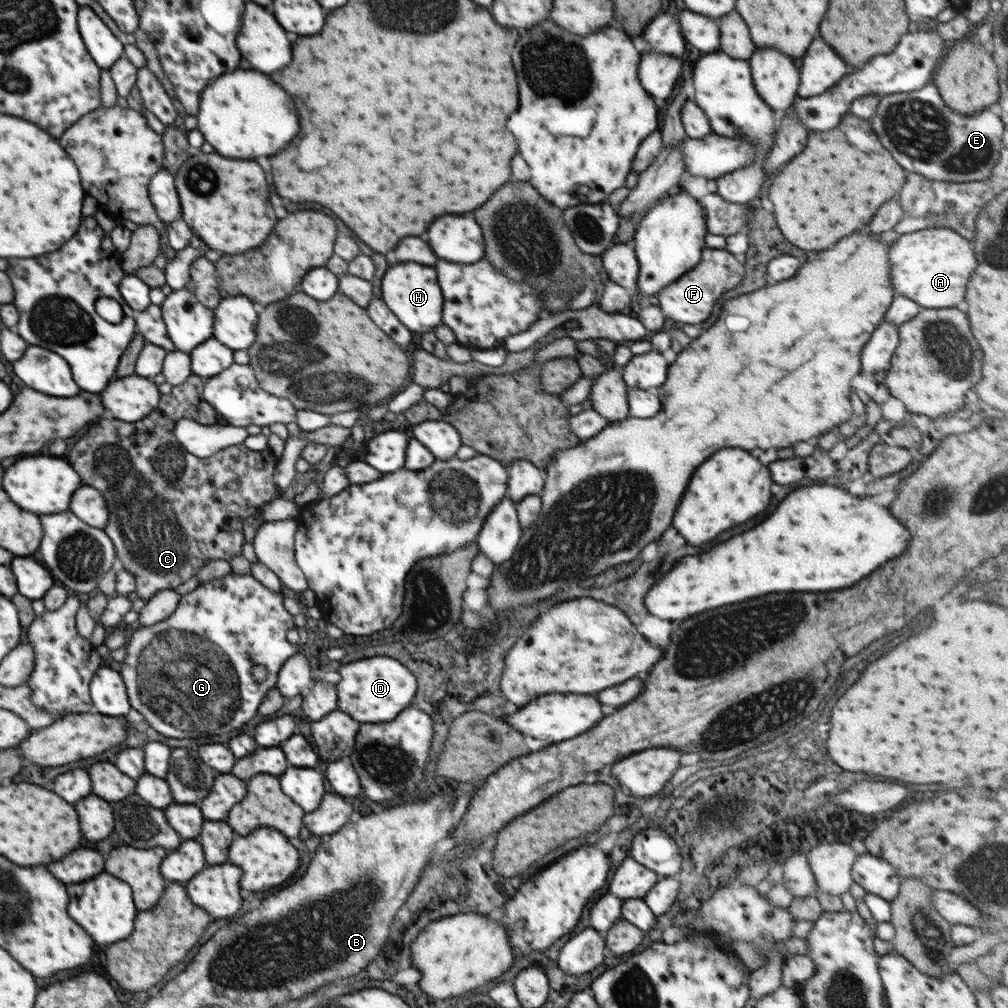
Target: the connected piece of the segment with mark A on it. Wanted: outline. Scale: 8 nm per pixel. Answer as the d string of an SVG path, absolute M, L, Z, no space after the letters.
M930 227L910 234L896 235L888 249L891 266L891 285L896 294L915 300L922 308L954 308L960 300L964 300L966 284L970 274L976 270L978 262L974 256L972 240L960 236L949 228Z

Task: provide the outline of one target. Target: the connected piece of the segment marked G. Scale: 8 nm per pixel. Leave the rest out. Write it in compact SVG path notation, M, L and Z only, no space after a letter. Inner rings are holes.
M231 572L229 575L222 578L214 578L209 582L202 583L197 588L186 595L184 595L180 603L178 604L176 611L172 613L168 619L153 624L150 627L139 627L134 625L129 628L129 637L127 644L125 645L126 656L124 660L120 662L120 674L122 675L124 684L128 688L128 698L130 698L130 704L134 710L138 710L140 714L144 714L144 718L148 720L148 724L152 728L156 728L156 732L162 732L164 736L168 738L204 738L208 730L208 734L226 734L226 732L232 732L240 726L244 726L246 722L250 722L262 700L264 700L266 692L271 688L274 688L277 683L277 676L282 669L284 662L291 656L300 652L300 645L292 644L286 639L286 635L289 630L295 628L294 619L292 614L284 607L284 597L282 593L274 592L272 589L266 588L256 577L251 574L248 575L235 575ZM260 665L267 670L266 679L259 682L254 679L252 675L252 666ZM174 724L208 724L208 726L174 726Z

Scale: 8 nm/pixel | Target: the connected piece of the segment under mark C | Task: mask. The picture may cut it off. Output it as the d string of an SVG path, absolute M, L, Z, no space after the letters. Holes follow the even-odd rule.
M194 374L190 375L182 384L173 387L172 393L164 394L160 396L160 401L157 407L152 410L148 416L138 420L138 422L122 422L122 420L100 420L98 424L94 424L70 450L68 454L68 462L72 464L72 468L80 474L82 482L88 484L88 486L94 486L102 492L106 504L108 504L108 510L112 512L104 532L111 538L111 542L114 542L115 551L117 557L122 561L123 568L134 575L136 583L136 592L139 594L140 599L150 599L159 590L165 588L176 588L180 584L184 584L186 580L190 580L190 577L196 576L197 572L211 560L225 560L229 561L234 555L240 555L242 552L242 546L244 546L245 540L243 536L242 523L248 518L248 516L254 516L260 514L263 510L263 506L280 498L284 493L275 483L274 471L277 465L277 456L268 448L263 451L250 450L244 443L235 444L226 450L218 451L216 454L197 460L192 454L189 454L187 449L178 442L176 435L174 434L174 427L181 418L192 419L201 422L203 425L214 424L216 420L216 411L214 407L208 402L202 400L202 391L204 382L201 381L202 377ZM196 540L196 556L192 554L190 556L190 548L192 548L192 542Z

